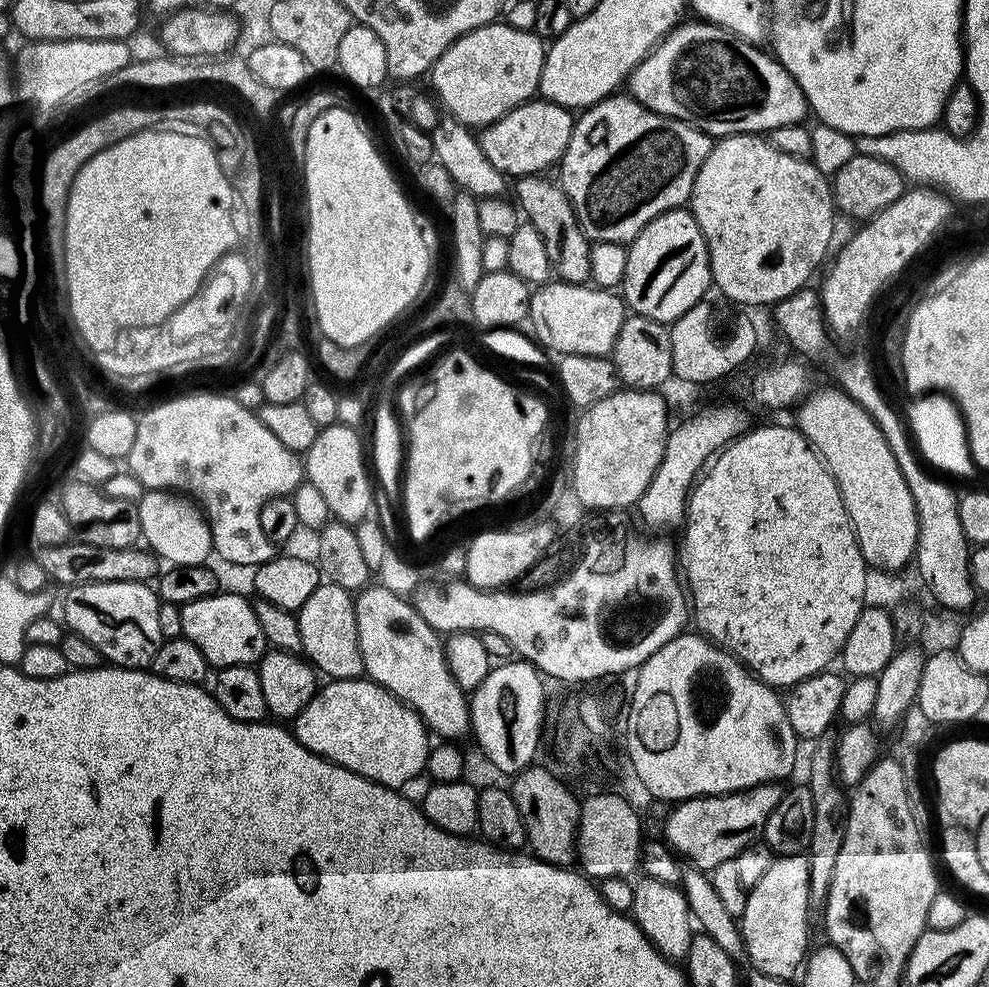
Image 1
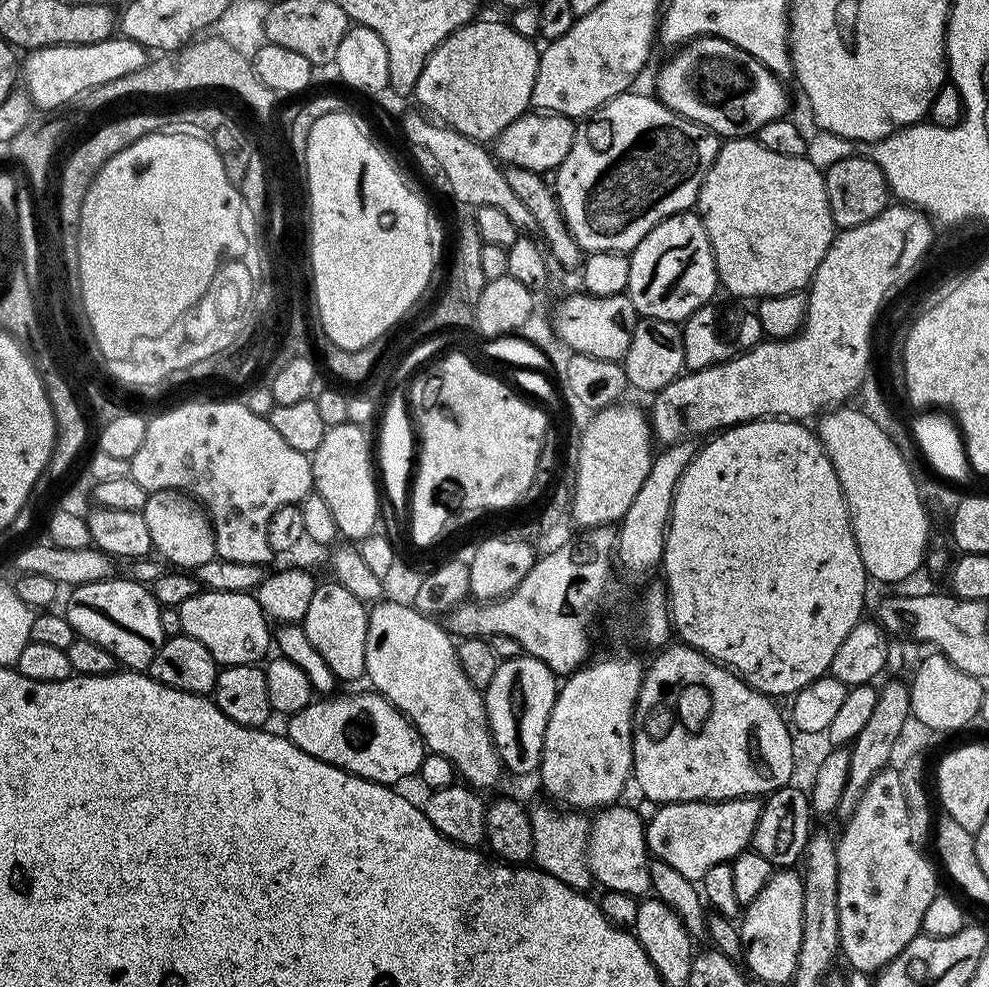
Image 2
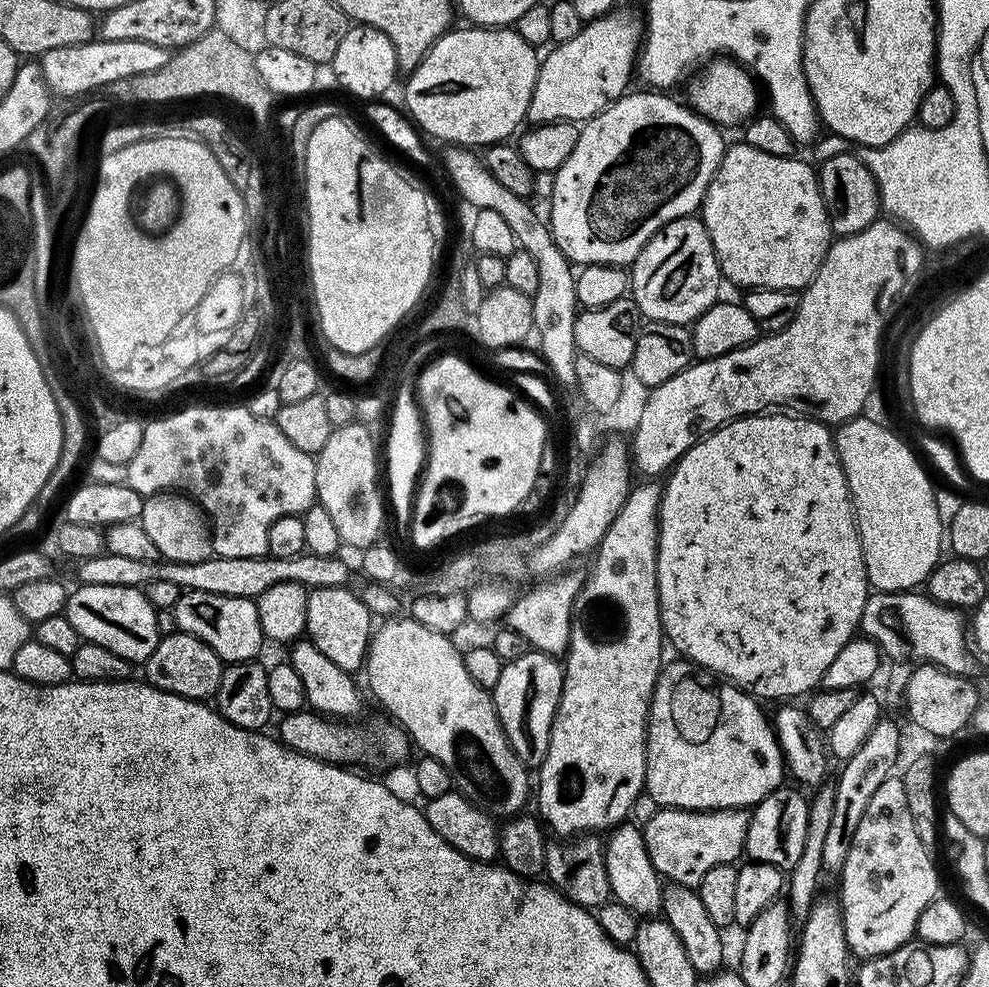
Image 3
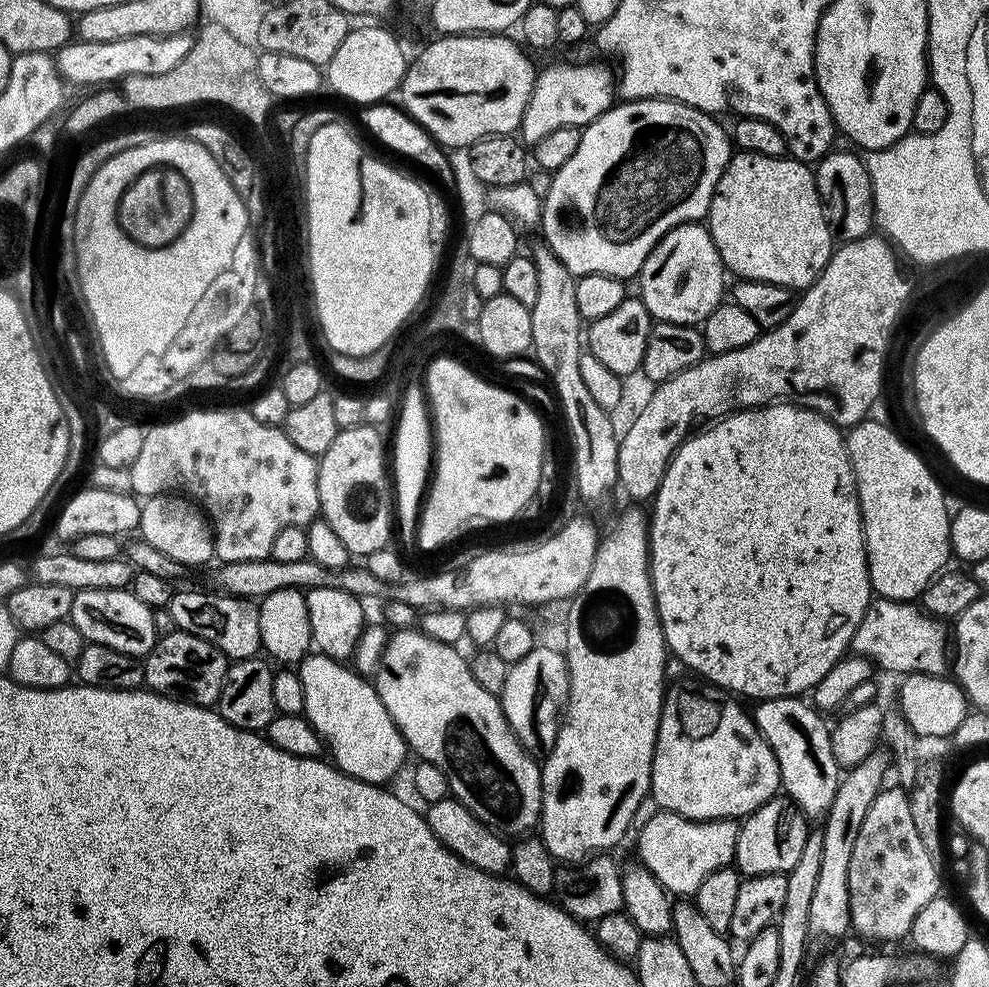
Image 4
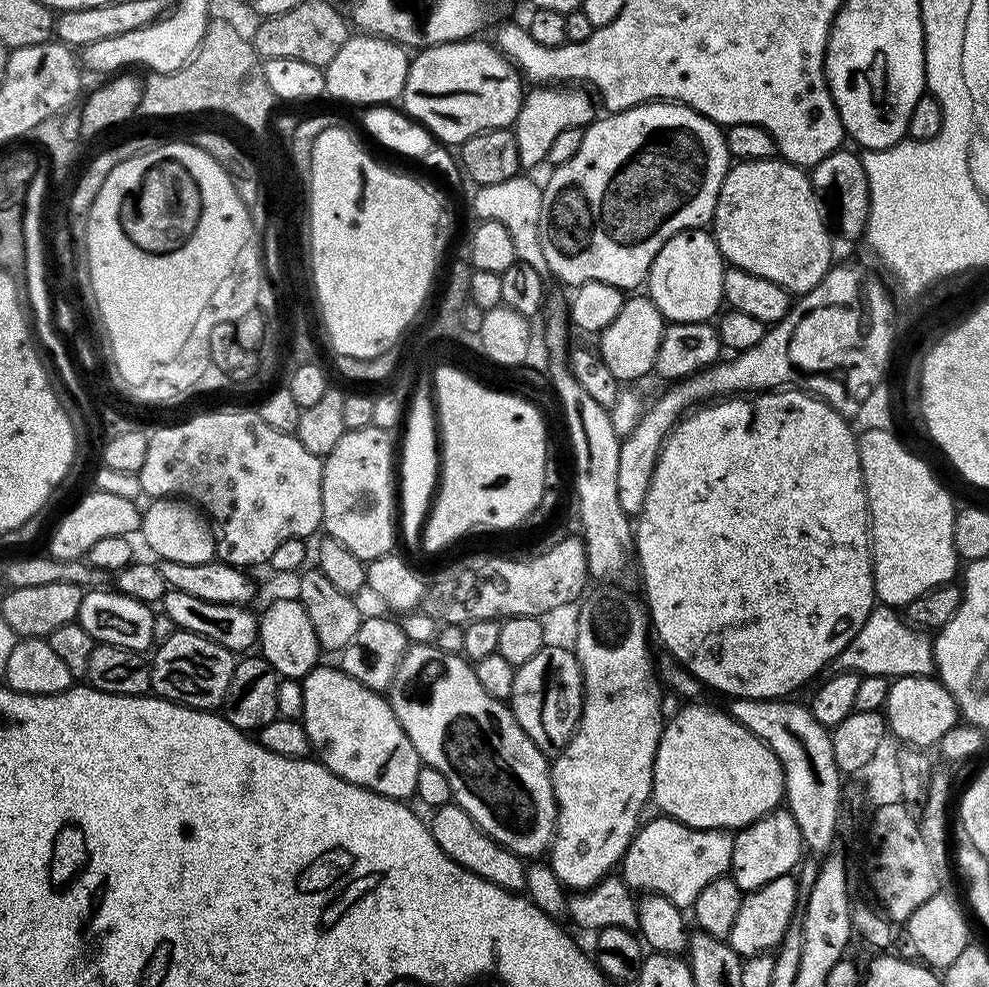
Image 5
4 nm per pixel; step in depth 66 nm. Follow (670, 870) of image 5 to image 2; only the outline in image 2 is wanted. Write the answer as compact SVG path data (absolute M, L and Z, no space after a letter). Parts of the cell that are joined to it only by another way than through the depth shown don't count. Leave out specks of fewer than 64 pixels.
M755 796L665 804L658 808L654 820L646 824L649 853L674 866L682 878L703 881L710 866L729 863L740 852L749 851L763 809L763 803Z

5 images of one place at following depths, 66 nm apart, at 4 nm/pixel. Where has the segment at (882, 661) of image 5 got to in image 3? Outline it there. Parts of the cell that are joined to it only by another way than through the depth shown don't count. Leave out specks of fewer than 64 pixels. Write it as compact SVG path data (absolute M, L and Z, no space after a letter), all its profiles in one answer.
M916 590L873 591L862 610L859 631L867 639L873 640L885 657L932 664L950 674L968 676L971 673L973 653L970 650L968 653L966 648L968 624L963 616L965 615L961 609L942 606L931 600L927 594L921 594Z

